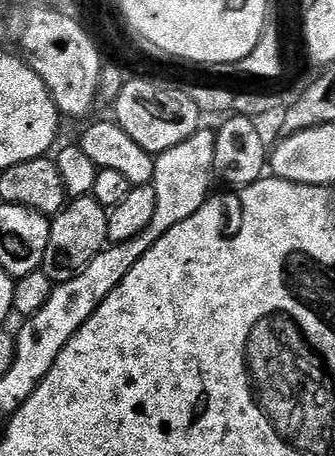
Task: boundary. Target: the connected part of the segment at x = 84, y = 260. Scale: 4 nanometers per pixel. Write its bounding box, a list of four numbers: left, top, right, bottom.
[41,196,108,284]

